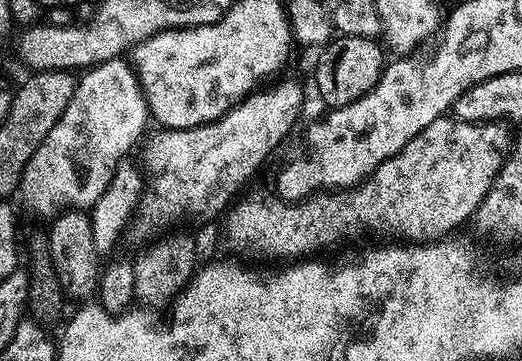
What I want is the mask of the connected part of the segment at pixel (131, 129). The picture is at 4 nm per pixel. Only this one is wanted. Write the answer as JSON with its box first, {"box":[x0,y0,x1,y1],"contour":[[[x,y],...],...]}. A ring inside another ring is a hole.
{"box":[18,57,148,220],"contour":[[[122,57],[103,62],[100,66],[92,66],[84,74],[87,75],[76,81],[75,91],[65,112],[61,112],[57,124],[49,128],[49,136],[41,140],[37,152],[33,152],[25,164],[19,181],[18,197],[23,197],[24,204],[46,220],[54,219],[72,208],[91,208],[109,188],[120,163],[124,161],[123,154],[129,153],[135,145],[136,149],[148,129],[147,101],[143,99],[143,90],[139,87],[134,69]]]}

